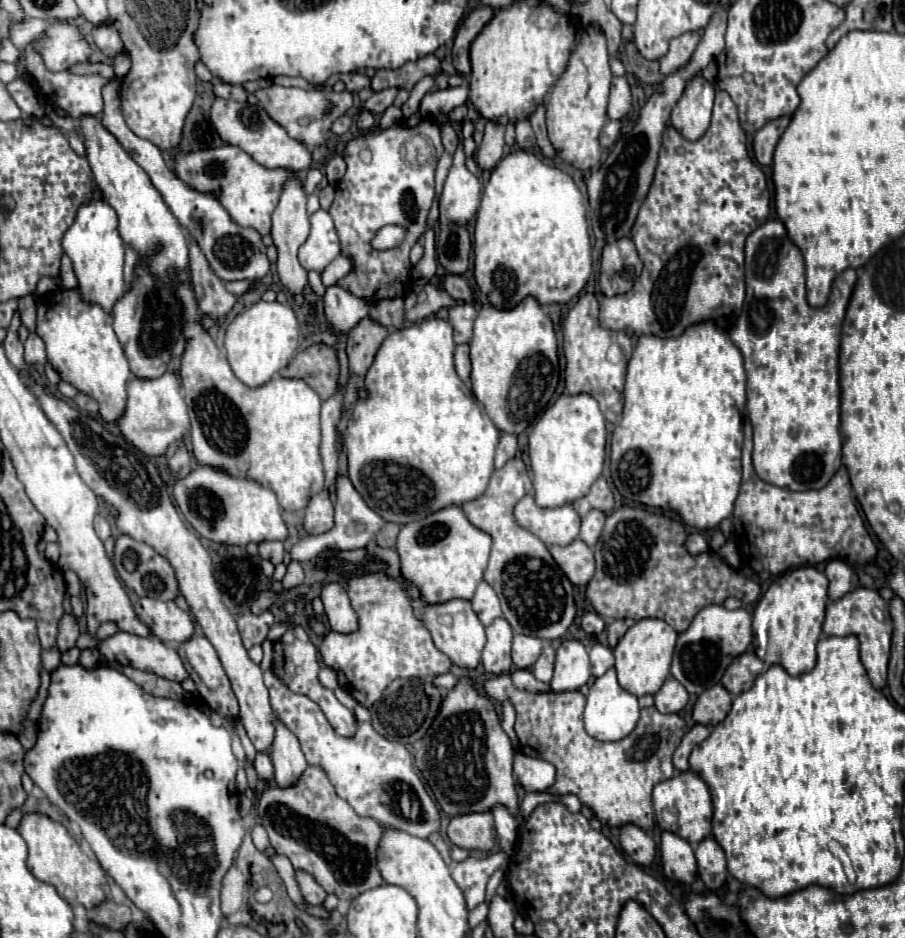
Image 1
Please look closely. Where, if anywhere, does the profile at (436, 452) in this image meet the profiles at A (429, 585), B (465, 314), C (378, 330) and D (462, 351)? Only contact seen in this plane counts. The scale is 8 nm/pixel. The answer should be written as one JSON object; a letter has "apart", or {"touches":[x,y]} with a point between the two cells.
{"A":{"touches":[431,513]},"B":{"touches":[453,331]},"C":{"touches":[377,351]},"D":{"touches":[455,367]}}

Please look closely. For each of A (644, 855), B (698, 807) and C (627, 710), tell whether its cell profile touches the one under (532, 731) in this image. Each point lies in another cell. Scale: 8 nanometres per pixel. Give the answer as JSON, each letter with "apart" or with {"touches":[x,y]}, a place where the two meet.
{"A":{"touches":[635,825]},"B":{"touches":[651,797]},"C":{"touches":[602,740]}}

